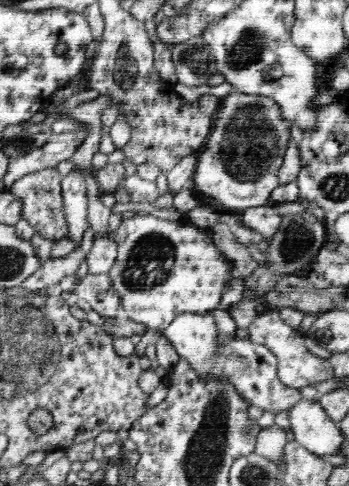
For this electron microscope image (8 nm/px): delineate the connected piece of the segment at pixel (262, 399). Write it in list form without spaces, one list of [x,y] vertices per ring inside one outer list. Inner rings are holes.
[[[182,313],[169,323],[163,335],[174,346],[180,357],[186,357],[188,362],[206,379],[210,375],[229,379],[240,390],[240,394],[254,407],[270,413],[288,412],[293,403],[302,398],[300,390],[284,386],[277,377],[276,355],[268,347],[253,343],[246,339],[236,338],[230,347],[220,348],[218,330],[212,313],[196,314]]]

